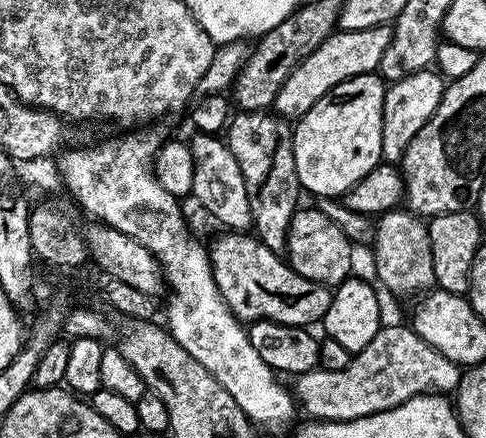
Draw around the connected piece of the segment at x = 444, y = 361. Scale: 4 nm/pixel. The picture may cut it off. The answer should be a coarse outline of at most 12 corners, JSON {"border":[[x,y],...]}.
{"border":[[383,324],[344,371],[297,374],[306,417],[351,421],[463,370],[409,324]]}

